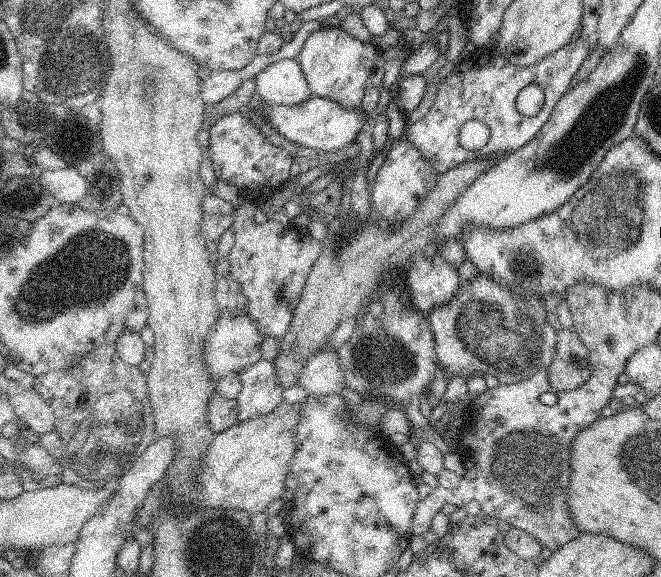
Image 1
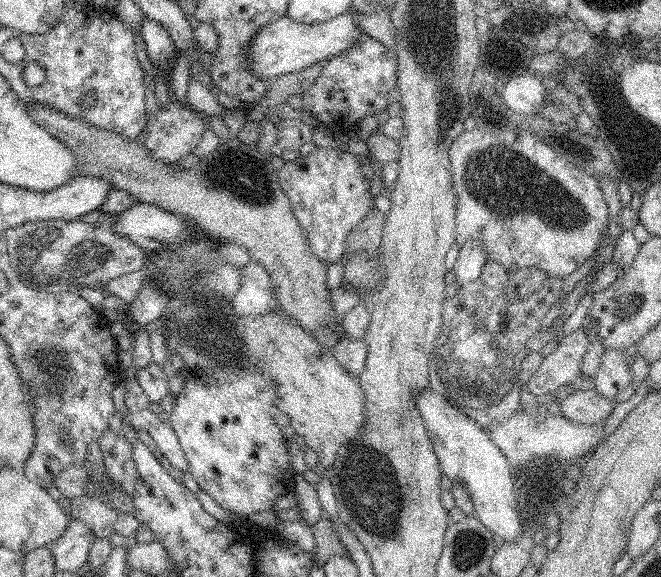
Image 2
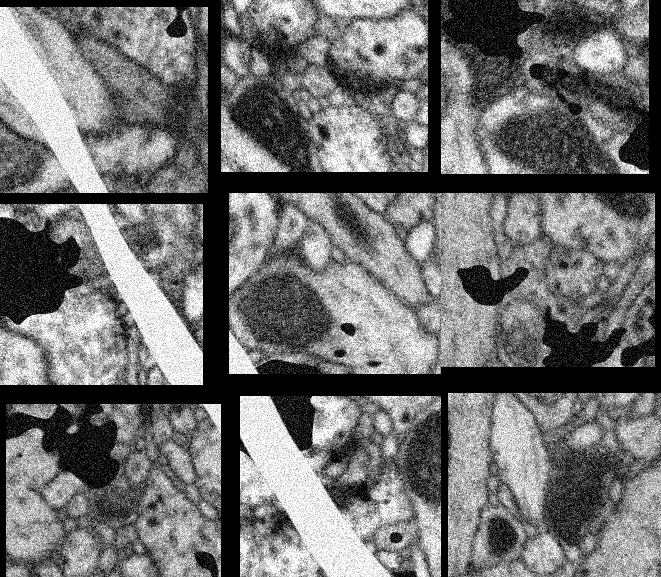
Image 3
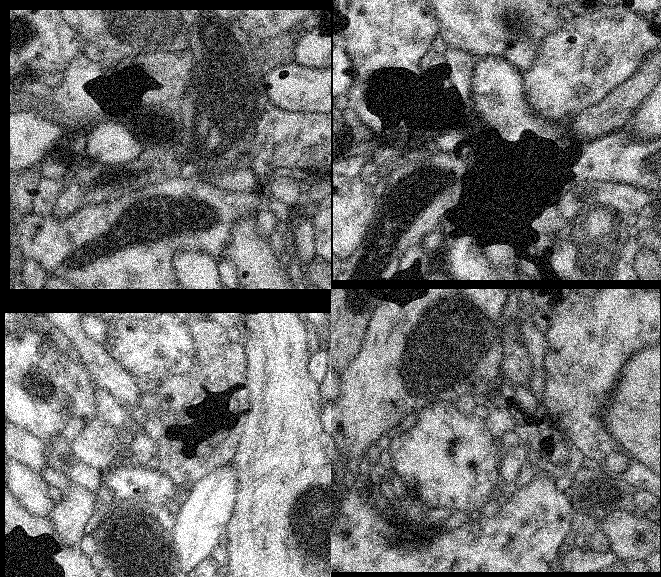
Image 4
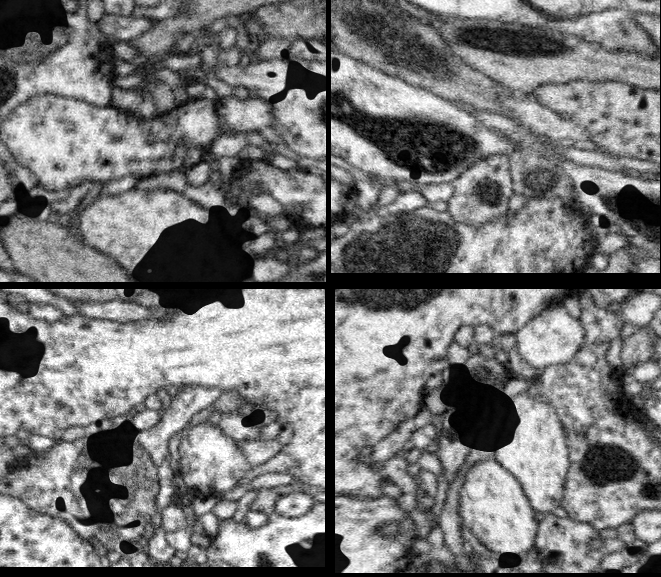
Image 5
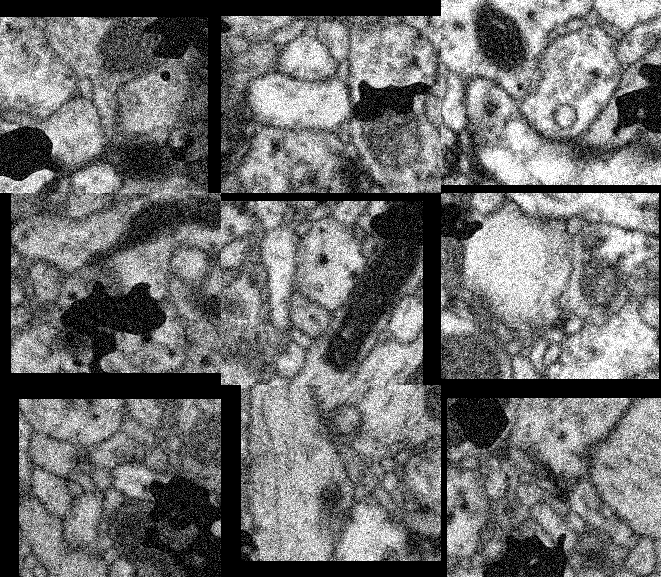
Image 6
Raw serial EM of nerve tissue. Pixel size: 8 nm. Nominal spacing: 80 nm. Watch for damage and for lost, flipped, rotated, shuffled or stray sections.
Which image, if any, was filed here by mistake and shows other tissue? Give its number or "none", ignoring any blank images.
5

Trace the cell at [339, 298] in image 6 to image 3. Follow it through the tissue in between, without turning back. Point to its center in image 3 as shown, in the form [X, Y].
[352, 148]

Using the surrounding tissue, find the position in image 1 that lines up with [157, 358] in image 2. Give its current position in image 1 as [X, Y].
[421, 443]

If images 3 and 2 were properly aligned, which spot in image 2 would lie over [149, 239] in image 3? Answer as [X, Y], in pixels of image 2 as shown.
[94, 256]

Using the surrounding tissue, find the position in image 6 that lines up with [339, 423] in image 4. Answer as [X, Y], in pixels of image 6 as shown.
[349, 443]

